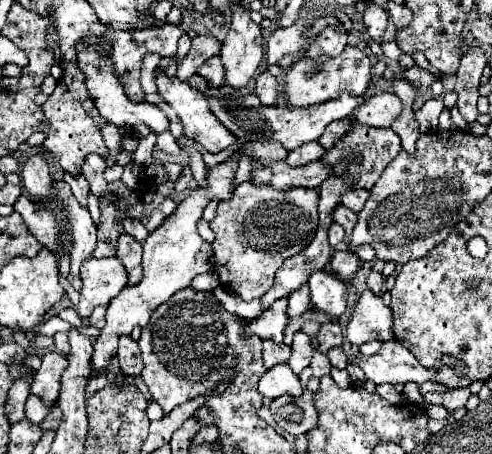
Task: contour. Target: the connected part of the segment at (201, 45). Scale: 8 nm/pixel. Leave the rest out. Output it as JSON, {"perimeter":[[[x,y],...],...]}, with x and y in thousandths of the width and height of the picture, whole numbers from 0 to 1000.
{"perimeter":[[[411,75],[390,84],[386,115],[366,132],[358,172],[378,181],[398,159],[398,150],[411,145],[411,137],[419,137],[431,123],[443,123],[447,110],[451,110],[451,93],[439,88],[439,84],[423,84],[423,79],[411,79]]]}

